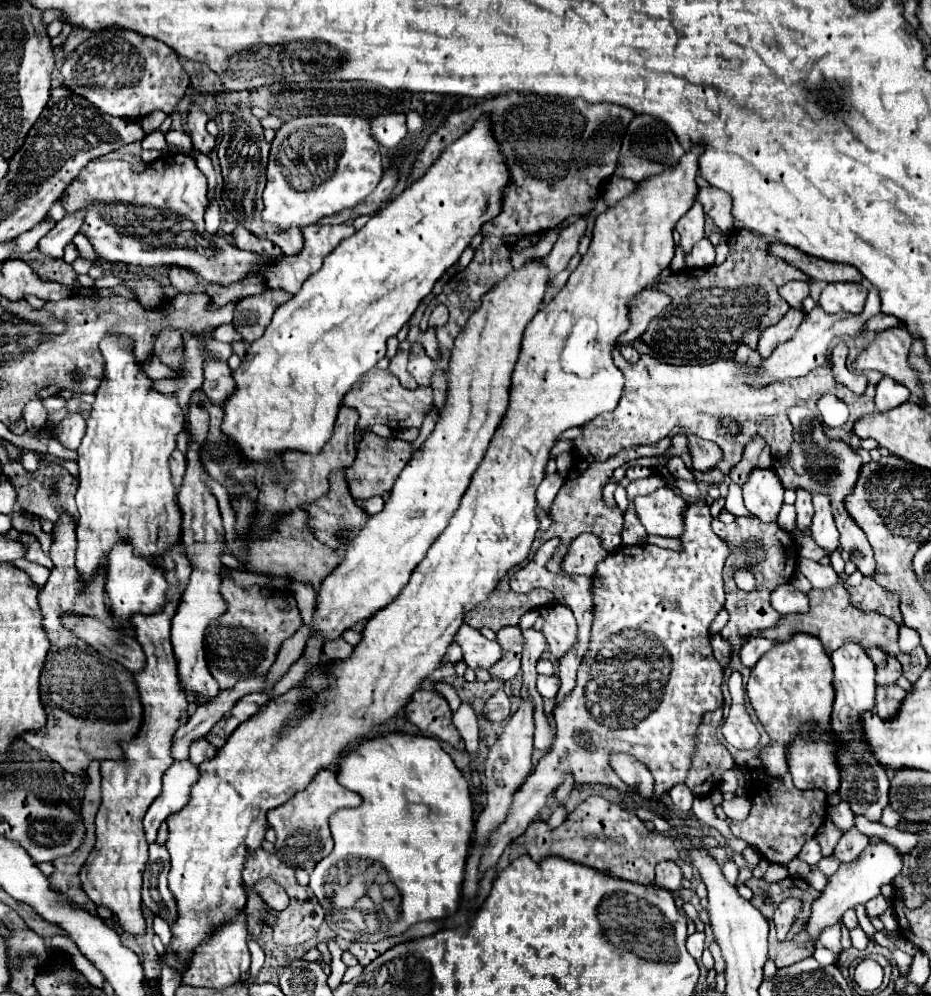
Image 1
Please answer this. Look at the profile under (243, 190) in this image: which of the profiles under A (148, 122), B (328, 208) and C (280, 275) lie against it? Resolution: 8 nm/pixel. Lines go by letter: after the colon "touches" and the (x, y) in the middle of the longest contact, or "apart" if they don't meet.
A: apart
B: touches (263, 201)
C: touches (302, 245)

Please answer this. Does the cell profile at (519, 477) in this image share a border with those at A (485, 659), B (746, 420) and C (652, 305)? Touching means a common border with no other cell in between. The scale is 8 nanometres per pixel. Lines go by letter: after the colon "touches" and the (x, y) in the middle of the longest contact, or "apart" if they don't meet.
A: touches (456, 631)
B: touches (621, 387)
C: touches (628, 312)

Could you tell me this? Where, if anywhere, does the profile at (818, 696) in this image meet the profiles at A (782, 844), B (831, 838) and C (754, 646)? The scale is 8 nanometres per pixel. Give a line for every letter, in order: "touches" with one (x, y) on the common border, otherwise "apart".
A: touches (760, 758)
B: apart
C: touches (764, 652)

